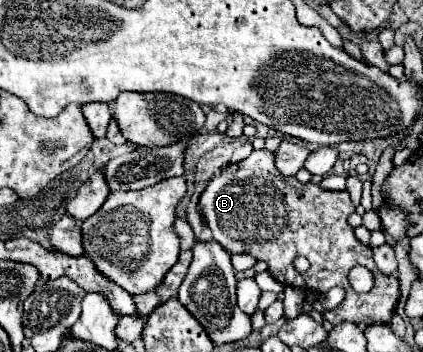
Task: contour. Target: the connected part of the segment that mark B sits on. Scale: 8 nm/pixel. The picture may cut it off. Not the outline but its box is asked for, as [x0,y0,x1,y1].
[197,150,399,326]

